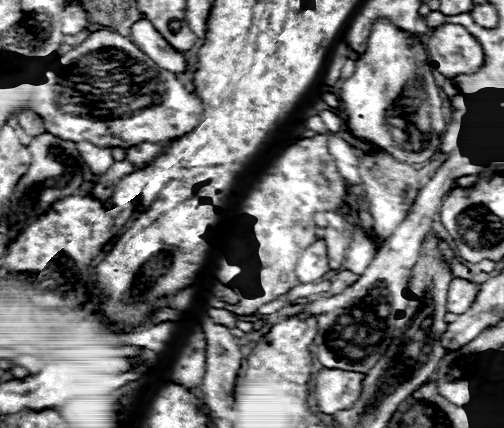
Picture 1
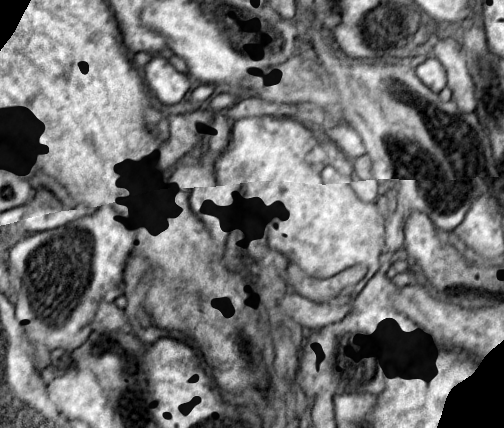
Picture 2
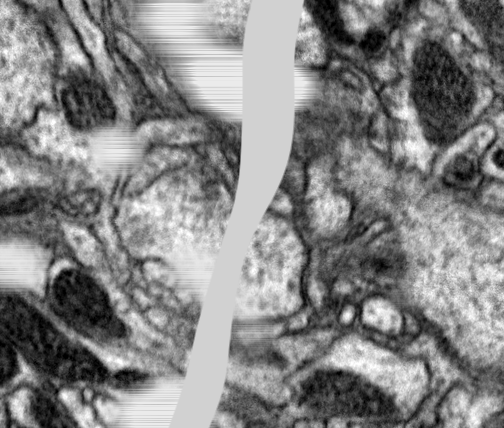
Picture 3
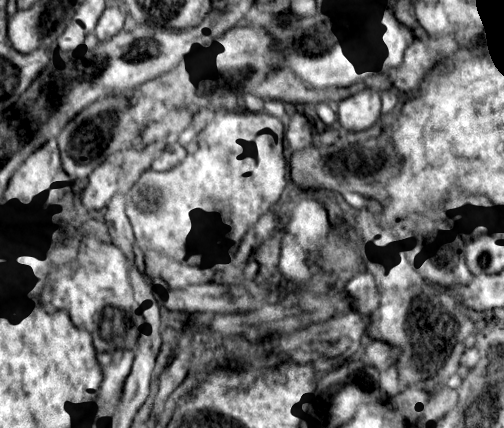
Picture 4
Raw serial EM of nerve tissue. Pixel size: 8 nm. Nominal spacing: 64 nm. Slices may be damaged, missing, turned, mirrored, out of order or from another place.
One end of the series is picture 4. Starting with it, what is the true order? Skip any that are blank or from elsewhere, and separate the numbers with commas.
4, 3, 2, 1

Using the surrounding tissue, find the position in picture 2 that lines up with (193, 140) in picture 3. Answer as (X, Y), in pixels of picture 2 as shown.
(282, 295)

